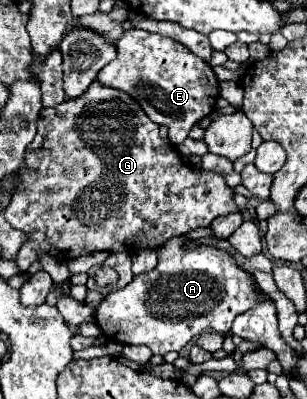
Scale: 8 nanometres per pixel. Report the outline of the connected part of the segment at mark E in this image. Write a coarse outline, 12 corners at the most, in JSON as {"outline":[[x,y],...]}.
{"outline":[[127,29],[97,81],[169,129],[213,111],[219,81],[179,41]]}

